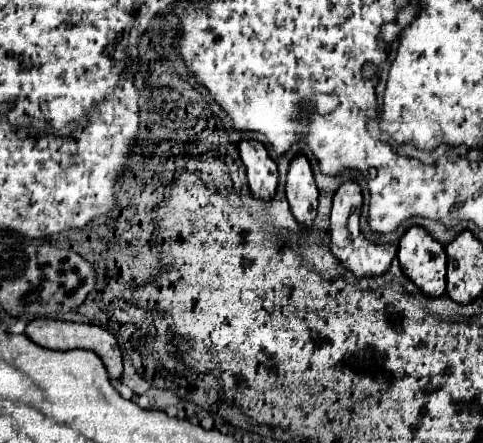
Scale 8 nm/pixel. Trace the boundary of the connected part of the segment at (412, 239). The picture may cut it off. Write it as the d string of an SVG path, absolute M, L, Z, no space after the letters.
M411 227L399 243L399 261L403 273L421 289L425 297L445 295L445 247L427 235L421 227Z

